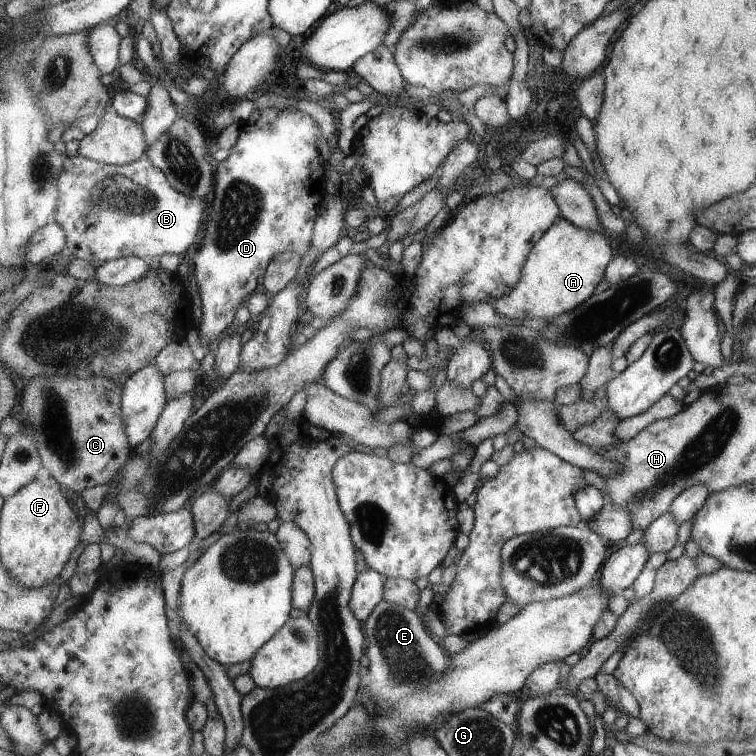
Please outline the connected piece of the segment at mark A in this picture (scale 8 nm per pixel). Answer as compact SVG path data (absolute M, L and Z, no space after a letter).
M561 217L535 244L521 270L521 282L509 294L491 300L491 306L497 314L511 320L542 318L548 321L563 316L595 295L595 288L606 279L607 268L616 254L607 234L583 230Z

